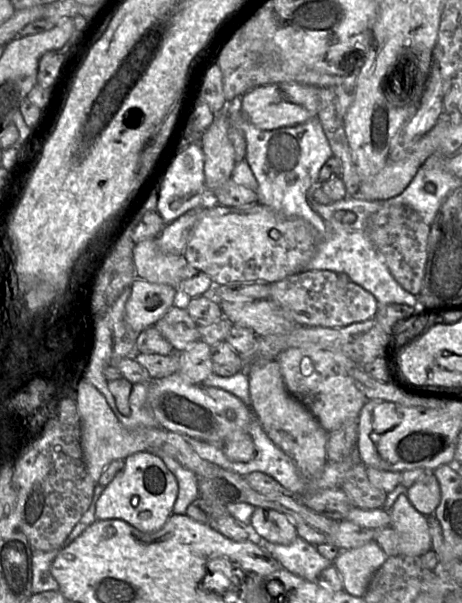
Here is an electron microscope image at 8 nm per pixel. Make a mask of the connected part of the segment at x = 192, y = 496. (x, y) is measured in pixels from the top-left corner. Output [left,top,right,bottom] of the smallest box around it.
[154,452,199,514]

